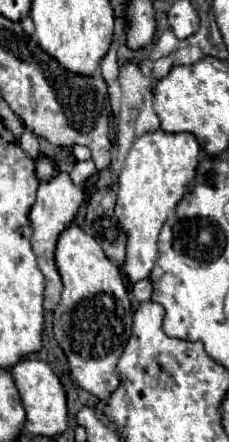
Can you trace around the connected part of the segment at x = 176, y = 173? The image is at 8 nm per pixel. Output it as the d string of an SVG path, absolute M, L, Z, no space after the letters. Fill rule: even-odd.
M153 131L137 137L119 173L115 213L121 227L129 233L127 261L123 265L131 283L147 279L157 259L157 237L163 223L173 215L177 201L193 187L195 169L199 163L201 147L191 133L165 133Z

